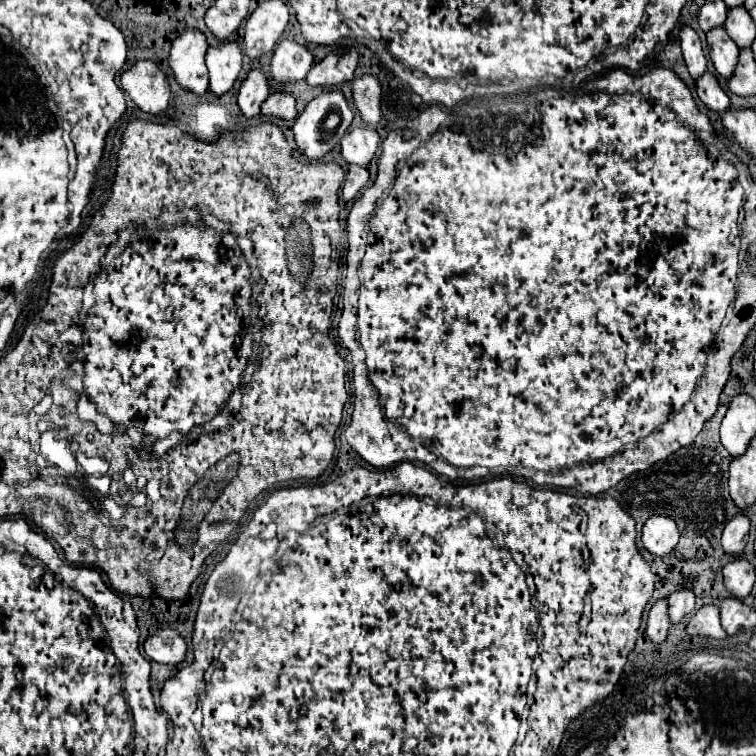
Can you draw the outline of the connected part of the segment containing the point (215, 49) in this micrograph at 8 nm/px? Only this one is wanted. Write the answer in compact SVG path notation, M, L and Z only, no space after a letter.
M217 42L207 50L207 68L209 68L209 94L223 96L227 94L241 70L243 54L235 42Z

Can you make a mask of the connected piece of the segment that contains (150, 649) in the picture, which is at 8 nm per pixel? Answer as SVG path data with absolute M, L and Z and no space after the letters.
M159 630L155 636L147 638L145 654L151 662L177 666L187 656L187 644L175 630Z

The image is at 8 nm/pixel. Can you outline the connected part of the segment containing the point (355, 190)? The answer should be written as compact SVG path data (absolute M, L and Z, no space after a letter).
M349 166L349 172L345 176L345 186L343 186L343 200L353 202L357 194L367 186L369 182L369 170L361 166Z

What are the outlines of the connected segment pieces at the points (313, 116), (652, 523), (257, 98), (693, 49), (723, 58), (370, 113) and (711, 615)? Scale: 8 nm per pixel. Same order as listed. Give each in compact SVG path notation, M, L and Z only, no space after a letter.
M337 90L337 92L325 92L321 96L317 96L315 100L311 100L303 114L297 116L295 124L293 124L293 134L295 134L295 144L297 144L297 152L301 156L305 156L309 162L323 158L327 152L331 152L337 142L343 138L345 130L349 128L351 120L353 120L353 110L347 106L345 96Z
M651 516L643 526L641 542L643 548L649 550L653 556L657 558L669 556L679 542L679 532L675 522L665 516Z
M251 70L237 96L241 114L247 120L259 116L259 108L267 96L269 96L269 78L261 70Z
M689 26L681 28L679 38L681 38L681 50L683 50L683 58L685 58L687 70L689 70L691 78L697 80L707 70L707 60L705 60L703 50L701 50L701 40L695 34L695 30L689 28Z
M719 26L707 32L707 44L709 44L709 56L711 62L715 64L717 76L729 80L729 76L733 76L733 68L737 66L737 56L739 56L735 42L727 36L725 28Z
M363 76L353 80L351 86L353 92L353 104L357 114L367 126L377 126L381 110L379 110L379 100L381 100L381 86L373 76Z
M703 606L703 608L699 608L691 616L685 632L689 636L707 636L707 638L717 638L717 640L723 640L727 636L725 630L721 628L719 608L717 606Z

